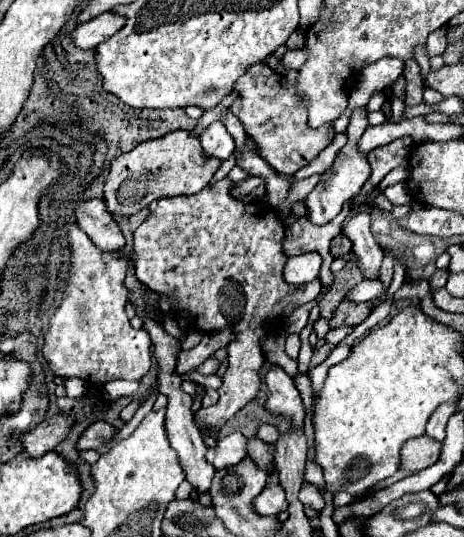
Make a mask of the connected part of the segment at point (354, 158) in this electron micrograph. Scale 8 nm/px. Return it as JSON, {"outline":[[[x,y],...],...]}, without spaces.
{"outline":[[[363,108],[363,110],[353,110],[353,112],[351,112],[351,120],[349,120],[349,126],[347,126],[347,130],[345,130],[345,134],[347,134],[347,144],[337,152],[335,162],[331,164],[329,170],[325,170],[325,172],[321,174],[319,184],[313,188],[313,192],[311,192],[311,194],[307,196],[307,200],[305,200],[307,218],[309,218],[309,222],[315,224],[315,226],[323,226],[323,224],[331,222],[331,220],[341,212],[343,204],[345,204],[347,200],[351,200],[355,194],[359,194],[361,186],[365,184],[365,180],[367,180],[369,174],[371,174],[369,162],[367,162],[367,154],[363,154],[363,152],[359,150],[359,138],[363,136],[365,128],[369,126],[367,114],[369,114],[367,108]]]}

